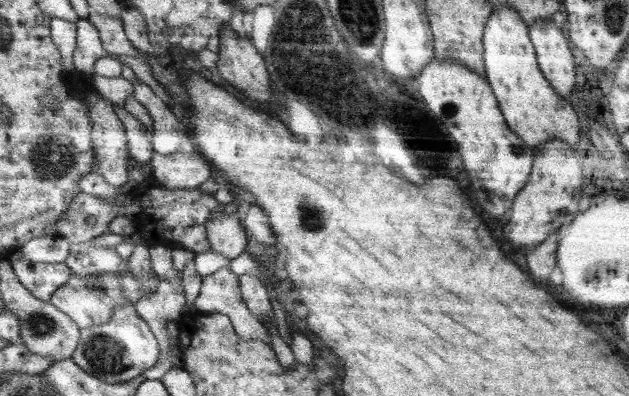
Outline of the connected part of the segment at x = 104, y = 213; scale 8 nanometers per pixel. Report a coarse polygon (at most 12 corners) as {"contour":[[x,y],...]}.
{"contour":[[78,194],[56,222],[70,243],[107,232],[118,202]]}

